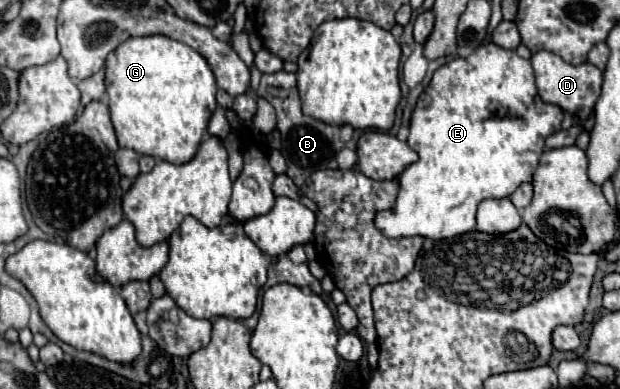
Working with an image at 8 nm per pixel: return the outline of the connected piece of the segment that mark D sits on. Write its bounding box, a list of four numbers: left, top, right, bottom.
[531,51,603,123]

